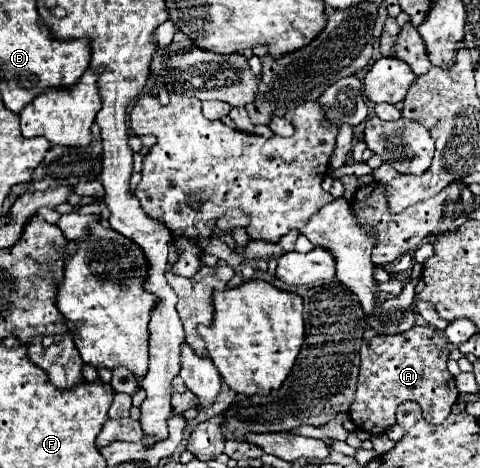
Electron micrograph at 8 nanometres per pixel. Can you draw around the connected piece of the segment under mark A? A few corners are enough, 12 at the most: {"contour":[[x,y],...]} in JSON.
{"contour":[[431,325],[365,337],[351,421],[381,435],[403,401],[441,425],[459,391]]}

